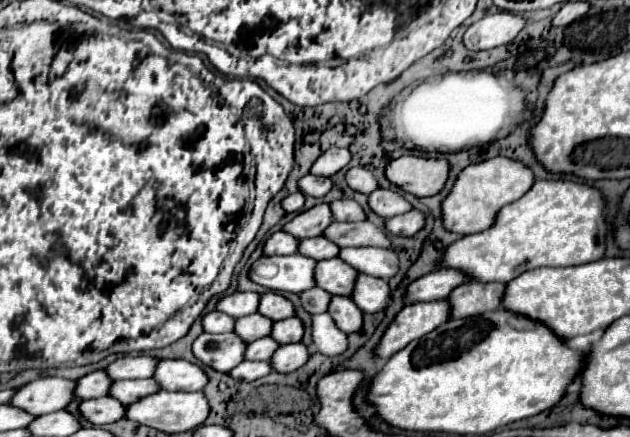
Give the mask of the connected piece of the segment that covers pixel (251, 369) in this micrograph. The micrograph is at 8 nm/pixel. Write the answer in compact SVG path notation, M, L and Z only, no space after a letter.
M243 362L237 364L231 372L227 372L233 380L241 380L241 382L253 382L257 378L263 378L271 372L271 366L267 362Z

